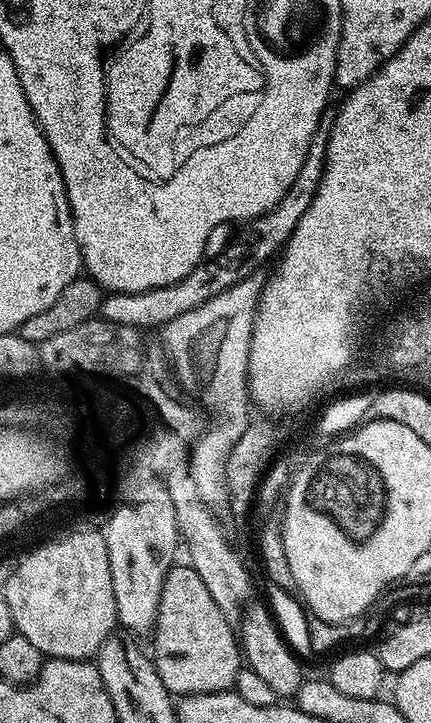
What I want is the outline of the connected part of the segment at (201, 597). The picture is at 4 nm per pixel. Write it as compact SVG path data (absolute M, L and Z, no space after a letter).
M174 566L164 579L162 596L158 602L156 627L150 633L150 655L158 670L158 678L162 678L162 686L177 697L193 696L194 694L210 694L211 692L227 692L236 683L236 675L242 667L241 647L233 625L218 610L217 603L210 598L205 583L190 566Z

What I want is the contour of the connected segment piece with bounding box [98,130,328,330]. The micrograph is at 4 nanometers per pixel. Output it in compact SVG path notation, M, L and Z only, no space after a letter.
M317 131L306 154L306 162L302 162L302 170L298 170L298 178L294 178L290 190L286 190L284 197L269 212L259 217L260 232L246 237L245 240L236 240L233 244L226 245L217 256L209 255L196 264L194 270L190 270L190 274L186 274L170 286L158 286L154 290L141 292L107 293L100 304L99 319L114 322L118 326L160 330L165 324L174 322L174 318L179 318L181 314L187 314L188 311L202 306L202 302L210 302L210 298L218 298L218 294L238 286L244 280L253 279L257 275L256 271L283 249L294 234L298 222L302 222L302 214L306 214L306 206L310 206L318 190L318 182L324 173L324 155L327 149L327 131Z

